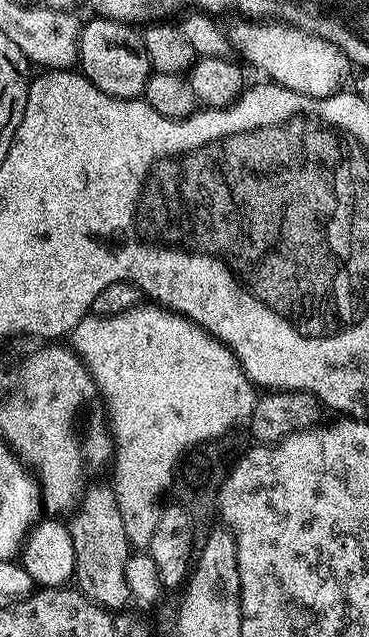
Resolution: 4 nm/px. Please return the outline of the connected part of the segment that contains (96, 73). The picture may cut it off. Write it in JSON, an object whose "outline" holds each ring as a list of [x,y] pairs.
{"outline":[[[93,18],[81,29],[80,71],[103,94],[120,100],[136,100],[144,93],[151,75],[149,55],[136,27],[118,20]]]}

